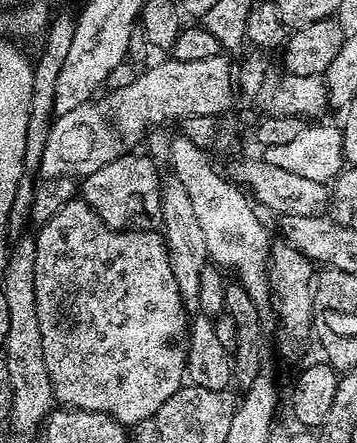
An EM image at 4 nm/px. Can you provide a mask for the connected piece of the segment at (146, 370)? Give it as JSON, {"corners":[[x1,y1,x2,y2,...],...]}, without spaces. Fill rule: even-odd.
{"corners":[[84,199,70,200,63,208,51,217,49,221,37,229,35,246,35,294,36,313,40,322,40,337,43,342,44,365,47,366,51,379,54,399,59,405,77,409,79,412,100,412,103,416,110,416,123,426,136,426,140,421,147,420,172,394,176,394,187,379,186,362,188,359,188,316,187,305,178,292,176,278,173,277,170,248,166,244,166,237,161,231,156,232,128,232,109,228,94,212]]}

